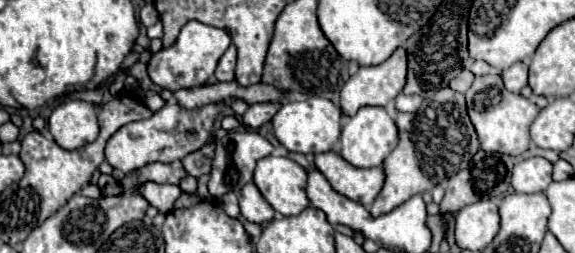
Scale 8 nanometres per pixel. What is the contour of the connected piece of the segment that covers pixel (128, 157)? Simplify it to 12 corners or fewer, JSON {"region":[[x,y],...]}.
{"region":[[166,103],[120,127],[106,161],[124,173],[198,151],[218,105]]}

